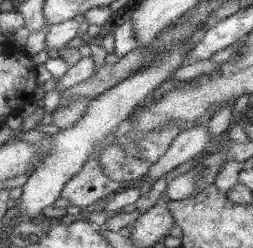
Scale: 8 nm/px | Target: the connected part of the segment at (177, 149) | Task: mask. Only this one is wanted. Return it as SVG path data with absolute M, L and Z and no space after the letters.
M193 125L193 127L182 131L180 136L172 142L168 152L160 160L157 160L157 163L149 169L142 180L136 183L140 194L147 194L150 188L159 179L163 179L167 173L179 168L185 161L205 151L208 143L210 143L210 136L206 125Z

